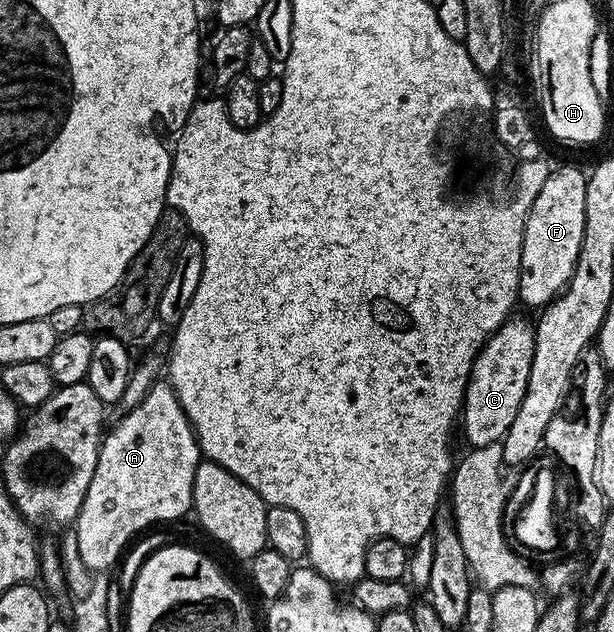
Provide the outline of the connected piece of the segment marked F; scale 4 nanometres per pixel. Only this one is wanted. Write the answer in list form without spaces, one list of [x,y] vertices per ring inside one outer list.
[[[564,165],[561,169],[553,168],[546,183],[542,183],[542,191],[538,191],[538,199],[534,199],[524,221],[518,294],[521,306],[524,304],[535,311],[543,310],[545,305],[563,293],[572,278],[584,238],[588,179],[589,174],[583,173],[578,166]]]

